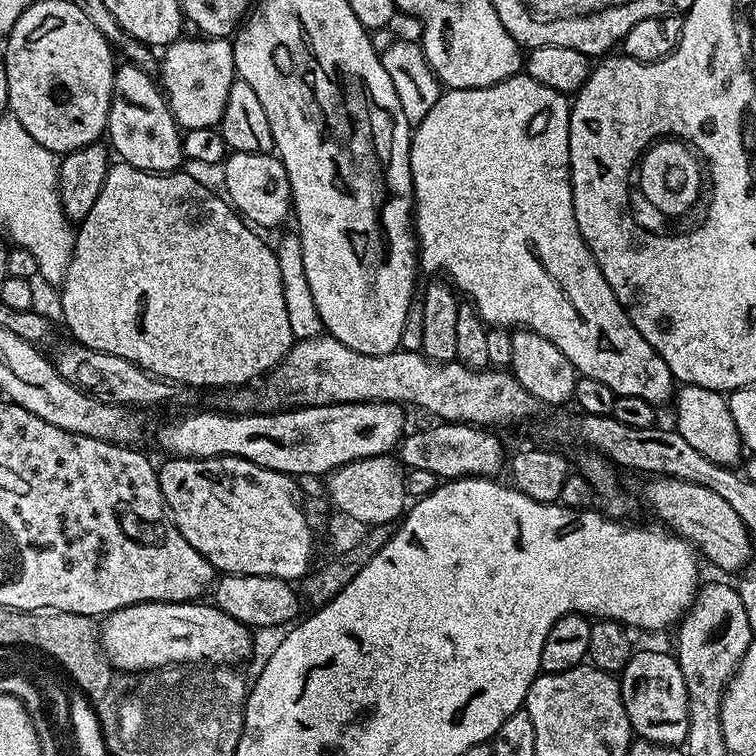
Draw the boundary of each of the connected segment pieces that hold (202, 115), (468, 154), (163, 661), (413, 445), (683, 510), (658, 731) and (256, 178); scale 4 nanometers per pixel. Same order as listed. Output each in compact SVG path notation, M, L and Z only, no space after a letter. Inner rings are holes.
M181 38L167 45L158 64L158 72L164 75L162 88L166 93L168 109L171 110L177 125L184 130L217 127L222 118L222 110L226 110L230 86L238 79L231 39L196 39L200 40Z
M517 74L485 88L441 91L430 114L412 129L410 174L418 264L423 271L425 268L436 272L432 274L444 271L443 275L468 295L465 297L471 298L485 324L500 330L534 330L542 338L550 338L570 358L581 377L610 386L617 397L637 396L660 406L667 396L669 399L673 395L672 372L654 346L638 334L634 322L630 322L574 218L572 175L568 172L569 130L569 97L550 86L542 86L542 82L527 74ZM535 251L572 251L576 255L576 300L564 293L563 286L544 269Z
M147 600L109 612L98 628L100 647L113 669L144 672L147 668L180 666L240 666L252 652L249 625L230 618L215 603Z
M436 422L433 428L421 432L409 431L398 445L398 459L405 469L430 470L436 477L455 480L462 476L499 477L506 468L504 444L491 436L484 426L473 426L463 422Z
M648 476L645 484L640 488L640 496L644 504L663 522L675 535L688 541L699 553L716 568L724 572L736 572L747 569L752 556L753 533L730 510L730 502L714 494L706 486L698 486L694 482L686 482L682 478L673 476Z
M633 651L630 662L626 662L618 679L622 702L626 706L633 733L639 739L655 744L683 745L688 737L688 695L680 663L676 661L675 655Z
M232 152L225 159L222 171L224 171L225 188L223 191L232 207L245 221L264 229L282 223L287 216L289 219L292 212L290 178L286 174L286 166L280 161L279 155L267 152L258 154Z

